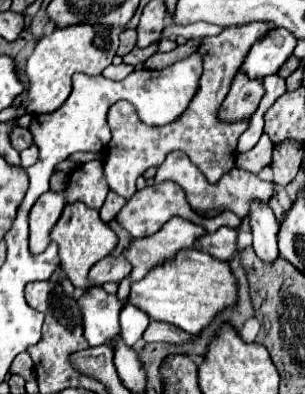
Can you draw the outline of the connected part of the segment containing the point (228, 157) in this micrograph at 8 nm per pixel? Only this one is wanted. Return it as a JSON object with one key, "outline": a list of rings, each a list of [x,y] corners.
{"outline":[[[252,22],[252,24],[244,24],[244,26],[234,26],[234,28],[226,28],[220,36],[208,40],[204,38],[202,46],[200,46],[200,54],[204,58],[204,72],[200,78],[200,90],[194,96],[194,100],[190,102],[190,108],[186,110],[186,114],[176,120],[176,124],[168,124],[168,126],[148,126],[144,124],[138,114],[136,108],[128,102],[116,102],[110,110],[108,110],[108,126],[112,132],[112,140],[108,144],[108,154],[104,160],[104,174],[106,180],[110,184],[110,188],[120,194],[122,198],[132,198],[134,196],[134,182],[138,180],[138,176],[152,166],[160,166],[166,158],[166,154],[174,152],[174,150],[182,150],[190,156],[190,160],[202,170],[202,174],[206,176],[206,180],[210,184],[216,184],[216,180],[220,180],[226,172],[230,172],[236,164],[236,142],[240,138],[240,134],[248,128],[248,120],[238,120],[238,122],[224,122],[218,118],[218,110],[228,94],[232,76],[240,70],[250,46],[264,36],[264,32],[268,32],[270,28],[264,22]]]}

